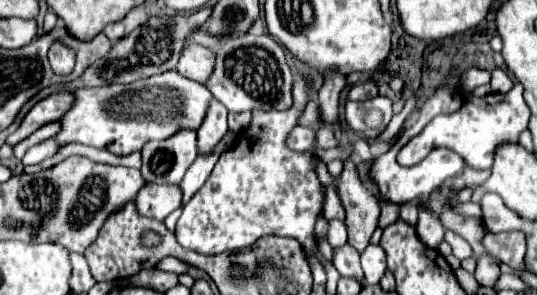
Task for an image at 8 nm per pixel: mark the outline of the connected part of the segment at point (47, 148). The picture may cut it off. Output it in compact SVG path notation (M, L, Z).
M167 71L145 81L135 81L131 85L79 89L73 109L61 119L61 133L31 147L23 157L23 165L41 163L51 157L59 145L73 141L97 149L107 149L115 155L129 155L133 151L141 151L147 141L167 139L175 131L179 131L179 127L197 129L205 117L211 97L213 95L205 85L183 79L175 71Z

